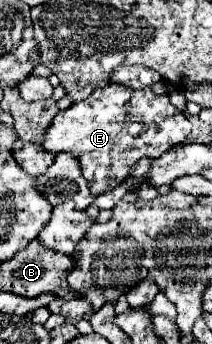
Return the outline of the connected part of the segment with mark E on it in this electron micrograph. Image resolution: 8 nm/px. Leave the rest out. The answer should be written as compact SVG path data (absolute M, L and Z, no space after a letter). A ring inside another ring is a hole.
M107 84L105 88L99 88L97 92L93 92L89 98L75 102L71 108L59 112L53 118L53 124L49 126L49 132L45 132L45 144L43 148L47 152L59 154L59 152L71 152L73 156L77 156L77 160L83 166L83 176L91 182L93 192L109 192L111 188L119 186L121 182L125 182L131 176L133 166L141 160L141 158L159 158L163 156L163 152L171 150L173 146L179 146L185 142L185 138L191 132L191 122L185 118L185 114L181 110L177 110L171 102L169 96L157 96L151 92L151 88L143 88L143 90L131 90L119 84ZM133 122L143 124L147 130L141 138L133 138L129 134L129 126Z

